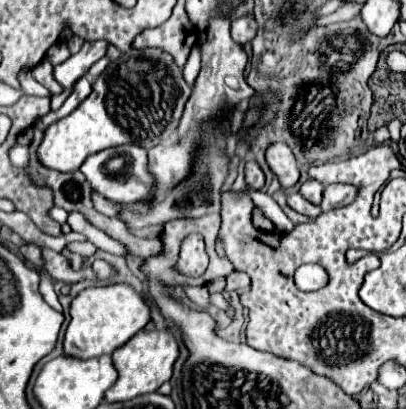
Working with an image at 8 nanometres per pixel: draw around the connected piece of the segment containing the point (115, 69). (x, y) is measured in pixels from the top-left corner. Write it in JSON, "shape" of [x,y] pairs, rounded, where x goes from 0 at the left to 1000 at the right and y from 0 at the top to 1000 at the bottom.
{"shape":[[[323,117],[259,166],[229,205],[219,240],[111,318],[96,352],[101,401],[140,421],[180,421],[195,416],[214,381],[273,357],[337,352],[367,367],[397,347],[416,347],[436,328],[441,289],[466,235],[470,215],[451,196],[451,171],[416,132],[387,117]]]}

